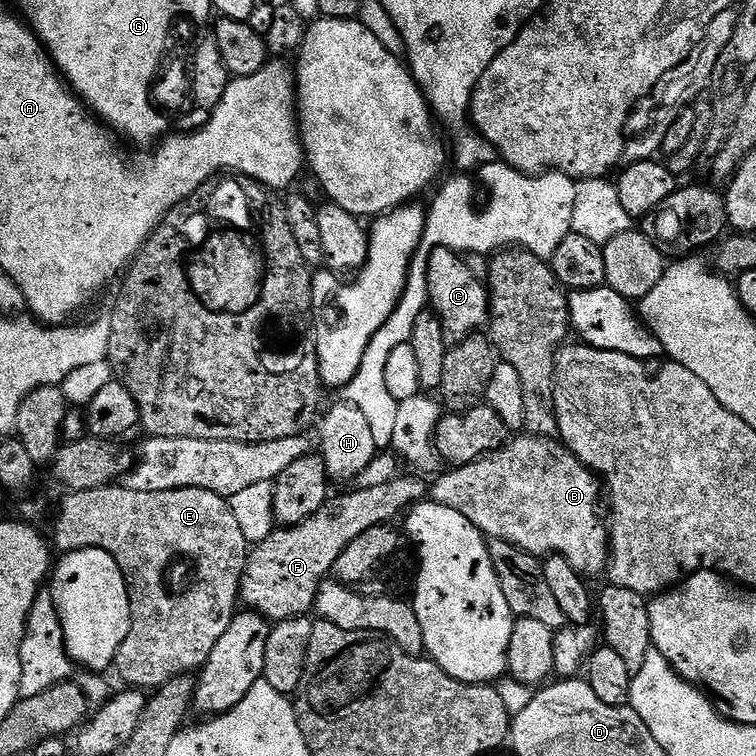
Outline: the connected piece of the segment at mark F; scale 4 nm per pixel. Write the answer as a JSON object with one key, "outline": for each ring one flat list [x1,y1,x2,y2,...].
{"outline":[[416,474,412,476,397,475,390,482,382,482,382,486,370,486,369,488,353,487,353,492,345,496,329,495,328,501,306,522,281,527,272,531,269,536,259,544,255,545,248,553,248,565,242,578,240,587,240,598,245,609,258,612,269,622,289,620,295,616,308,616,315,609,316,595,324,584,324,581,333,575,338,558,342,558,342,550,358,538,358,534,366,534,379,524,391,525,395,516,403,517,413,506,421,503,429,495,430,488,427,483,423,484,421,477]]}

